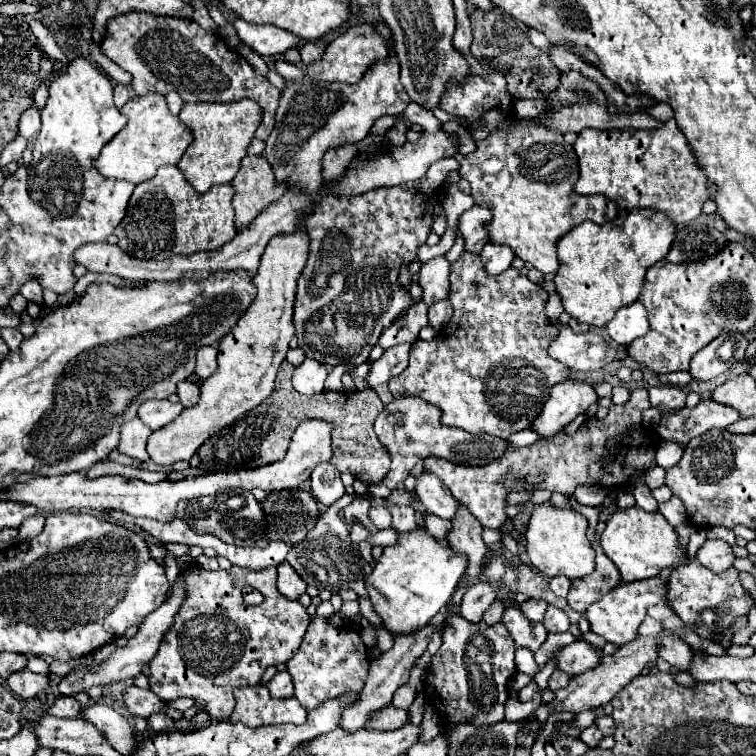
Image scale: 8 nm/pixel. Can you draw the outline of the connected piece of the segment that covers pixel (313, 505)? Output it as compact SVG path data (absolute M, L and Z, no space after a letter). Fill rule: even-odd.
M280 491L270 493L268 499L262 503L268 523L268 539L282 539L290 545L300 543L306 533L318 521L318 503L316 499L302 491ZM276 519L280 519L280 531L274 527Z

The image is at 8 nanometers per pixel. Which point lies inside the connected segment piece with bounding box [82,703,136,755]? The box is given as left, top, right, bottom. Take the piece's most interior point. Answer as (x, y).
(115, 727)

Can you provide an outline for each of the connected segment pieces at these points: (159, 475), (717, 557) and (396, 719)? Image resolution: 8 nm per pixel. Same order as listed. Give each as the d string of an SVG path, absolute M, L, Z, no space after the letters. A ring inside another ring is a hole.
M138 469L138 479L146 481L146 483L158 483L162 479L166 479L168 473L164 471L146 471L146 469Z
M708 539L704 543L704 547L700 547L696 557L700 559L700 563L704 567L708 567L714 573L724 573L726 569L730 569L734 565L734 559L736 559L736 555L732 553L732 547L720 539L716 539L716 541Z
M384 707L378 713L372 713L368 719L368 729L378 729L378 731L392 731L400 729L408 723L408 711L406 709L396 709L396 707Z

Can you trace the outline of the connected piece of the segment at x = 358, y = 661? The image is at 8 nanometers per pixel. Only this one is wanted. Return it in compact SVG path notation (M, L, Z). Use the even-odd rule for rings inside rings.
M310 617L308 633L296 655L286 661L286 671L294 681L294 697L300 699L300 705L316 709L328 699L342 697L346 693L360 693L368 675L368 653L366 645L360 639L360 629L354 625L336 627L330 625L324 617Z

